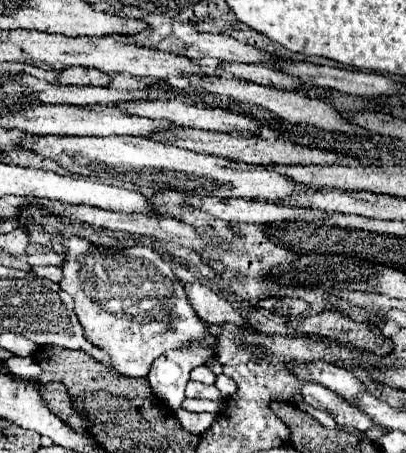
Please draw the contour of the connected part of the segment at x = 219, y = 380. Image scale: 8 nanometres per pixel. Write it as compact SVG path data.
M218 375L216 377L216 387L220 389L220 393L222 393L222 399L228 399L228 397L232 397L234 393L236 393L236 383L230 379L230 377L226 377L226 375Z

